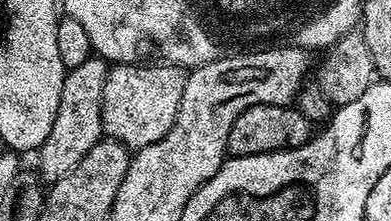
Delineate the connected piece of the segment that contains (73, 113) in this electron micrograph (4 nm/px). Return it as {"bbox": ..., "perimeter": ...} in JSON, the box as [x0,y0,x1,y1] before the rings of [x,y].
{"bbox":[38,56,109,183],"perimeter":[[[99,56],[88,58],[78,68],[67,71],[62,84],[62,100],[58,100],[58,116],[54,116],[54,128],[50,128],[50,136],[39,148],[40,166],[38,173],[45,183],[58,181],[66,172],[70,172],[94,148],[104,134],[102,124],[102,88],[106,88],[106,76],[109,63]]]}

